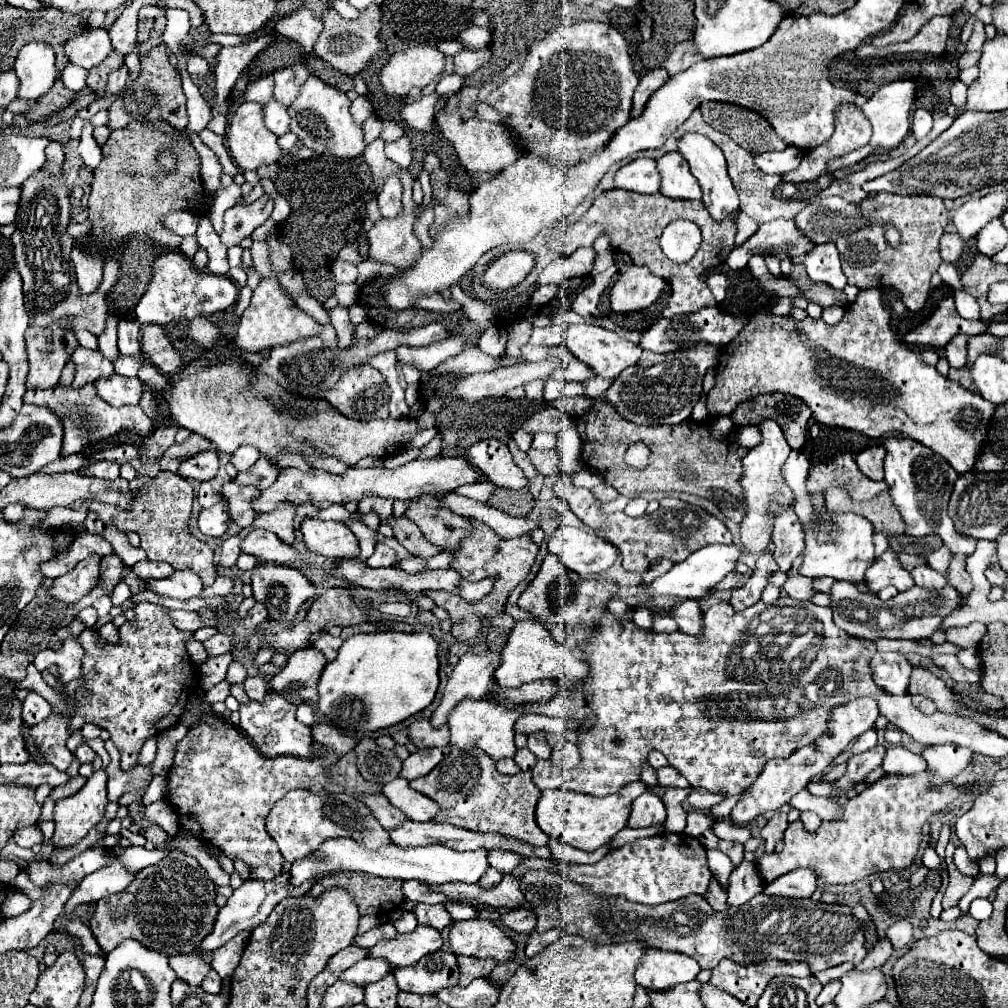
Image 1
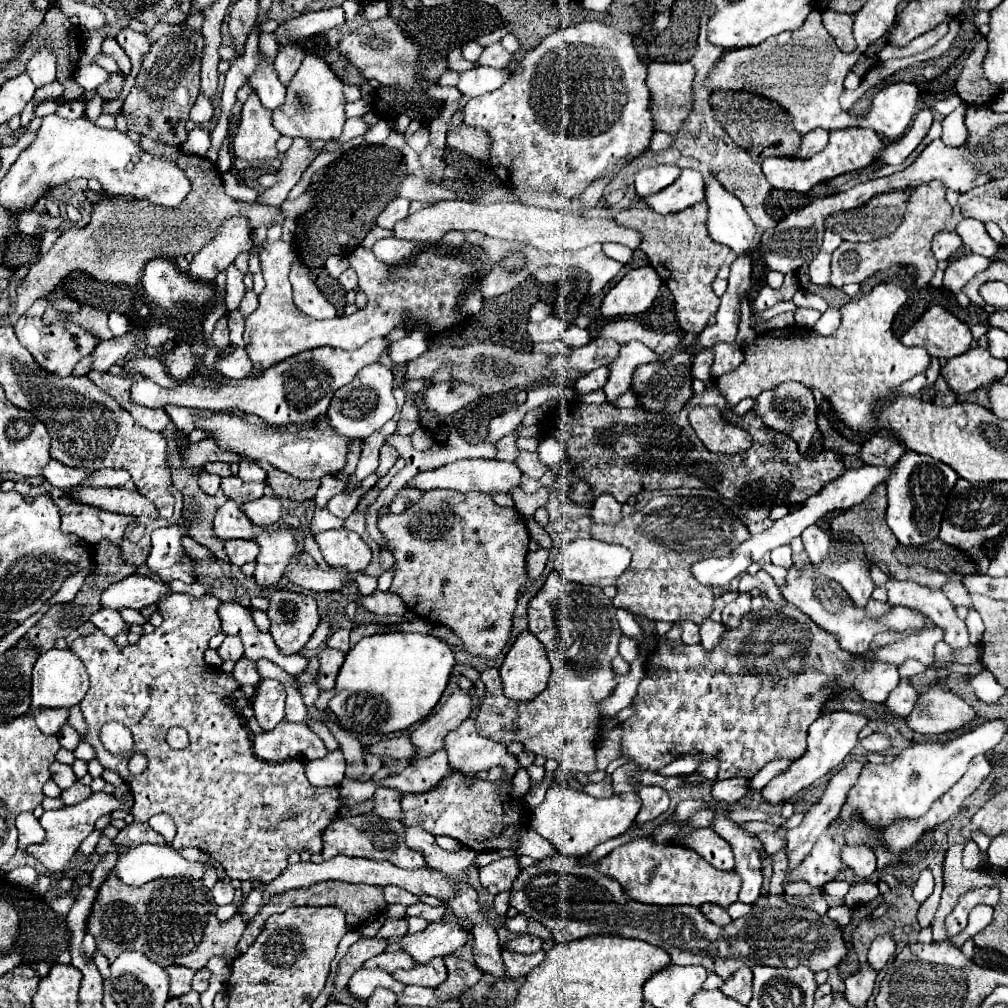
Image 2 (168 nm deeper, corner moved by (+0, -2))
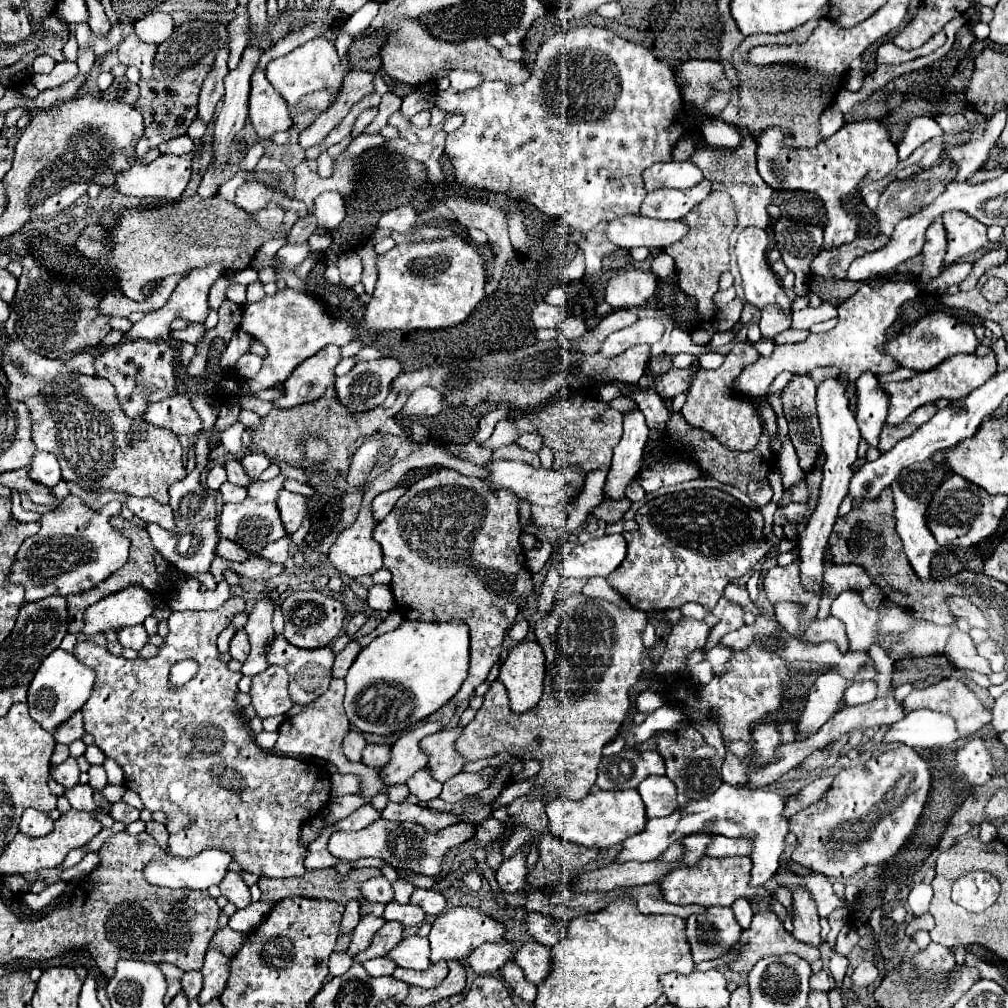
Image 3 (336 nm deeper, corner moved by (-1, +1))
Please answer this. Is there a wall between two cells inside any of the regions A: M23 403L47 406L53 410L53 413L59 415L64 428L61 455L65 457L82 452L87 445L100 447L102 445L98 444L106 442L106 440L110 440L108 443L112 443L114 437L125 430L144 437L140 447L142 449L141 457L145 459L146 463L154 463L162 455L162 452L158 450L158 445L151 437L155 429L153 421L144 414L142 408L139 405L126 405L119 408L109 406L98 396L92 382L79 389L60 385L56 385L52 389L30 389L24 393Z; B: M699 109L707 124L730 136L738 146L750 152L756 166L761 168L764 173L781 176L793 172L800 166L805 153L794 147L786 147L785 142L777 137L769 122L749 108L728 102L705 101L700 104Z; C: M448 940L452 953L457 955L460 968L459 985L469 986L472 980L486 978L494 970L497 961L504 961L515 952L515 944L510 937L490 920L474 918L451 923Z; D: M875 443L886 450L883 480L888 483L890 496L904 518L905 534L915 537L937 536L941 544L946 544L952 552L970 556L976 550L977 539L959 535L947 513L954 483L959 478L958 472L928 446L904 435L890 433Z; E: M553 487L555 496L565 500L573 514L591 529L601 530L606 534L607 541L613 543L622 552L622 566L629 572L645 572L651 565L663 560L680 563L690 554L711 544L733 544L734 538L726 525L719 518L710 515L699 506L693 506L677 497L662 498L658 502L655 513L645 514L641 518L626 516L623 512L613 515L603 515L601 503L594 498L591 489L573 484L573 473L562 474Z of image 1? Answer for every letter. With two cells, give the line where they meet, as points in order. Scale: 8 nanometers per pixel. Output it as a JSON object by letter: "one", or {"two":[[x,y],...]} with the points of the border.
{"A":"one","B":{"two":[[787,147],[780,150],[762,151],[753,155]]},"C":{"two":[[457,956],[463,954],[476,957],[492,957],[496,961]]},"D":"one","E":"one"}

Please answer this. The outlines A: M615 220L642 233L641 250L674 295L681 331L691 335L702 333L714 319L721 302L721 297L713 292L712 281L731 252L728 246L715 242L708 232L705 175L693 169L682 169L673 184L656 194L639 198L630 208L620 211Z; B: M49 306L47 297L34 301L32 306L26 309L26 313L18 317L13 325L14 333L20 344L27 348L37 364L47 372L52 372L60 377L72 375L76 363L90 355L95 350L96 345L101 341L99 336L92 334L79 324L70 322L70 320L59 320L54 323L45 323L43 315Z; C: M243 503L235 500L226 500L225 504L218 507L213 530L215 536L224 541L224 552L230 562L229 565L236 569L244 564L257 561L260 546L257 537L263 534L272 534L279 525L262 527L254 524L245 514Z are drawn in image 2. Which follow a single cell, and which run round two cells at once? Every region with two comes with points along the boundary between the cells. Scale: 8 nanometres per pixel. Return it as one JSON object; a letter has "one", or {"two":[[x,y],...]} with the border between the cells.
{"A":{"two":[[640,198],[646,206],[660,214],[673,214],[697,201],[704,201]]},"B":"one","C":{"two":[[256,540],[235,538],[224,541]]}}

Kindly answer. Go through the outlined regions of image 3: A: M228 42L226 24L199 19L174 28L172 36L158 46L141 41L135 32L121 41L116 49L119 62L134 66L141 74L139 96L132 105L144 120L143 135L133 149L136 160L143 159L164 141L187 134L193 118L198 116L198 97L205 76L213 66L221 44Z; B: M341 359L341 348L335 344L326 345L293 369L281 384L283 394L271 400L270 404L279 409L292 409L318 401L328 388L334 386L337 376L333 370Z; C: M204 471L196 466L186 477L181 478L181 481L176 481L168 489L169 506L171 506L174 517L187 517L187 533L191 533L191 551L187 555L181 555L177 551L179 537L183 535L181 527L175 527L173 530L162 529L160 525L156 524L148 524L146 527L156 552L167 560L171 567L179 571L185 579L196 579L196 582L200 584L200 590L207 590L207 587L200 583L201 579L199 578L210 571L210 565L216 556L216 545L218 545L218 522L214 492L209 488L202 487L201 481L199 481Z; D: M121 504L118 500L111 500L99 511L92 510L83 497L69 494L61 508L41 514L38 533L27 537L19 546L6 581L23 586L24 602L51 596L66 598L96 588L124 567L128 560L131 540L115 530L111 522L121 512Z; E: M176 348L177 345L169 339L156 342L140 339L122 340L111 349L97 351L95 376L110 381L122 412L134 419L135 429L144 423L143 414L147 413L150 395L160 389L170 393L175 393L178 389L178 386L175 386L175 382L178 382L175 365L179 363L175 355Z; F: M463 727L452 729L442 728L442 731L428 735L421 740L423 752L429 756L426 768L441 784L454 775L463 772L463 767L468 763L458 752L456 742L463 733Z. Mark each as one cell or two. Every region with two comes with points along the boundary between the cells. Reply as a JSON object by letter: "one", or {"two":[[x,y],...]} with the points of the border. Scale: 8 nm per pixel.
{"A":{"two":[[157,46],[152,61],[151,75],[147,78],[141,78]]},"B":"one","C":"one","D":"one","E":"one","F":"one"}

